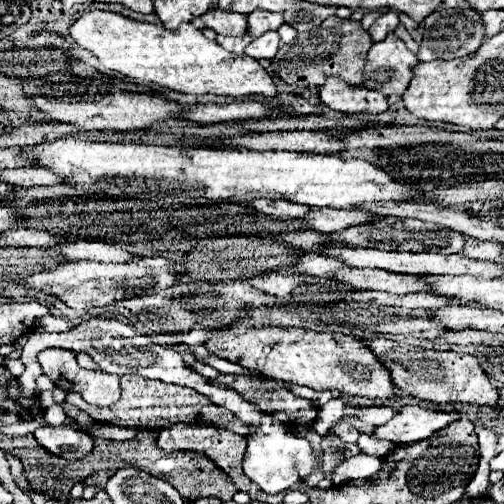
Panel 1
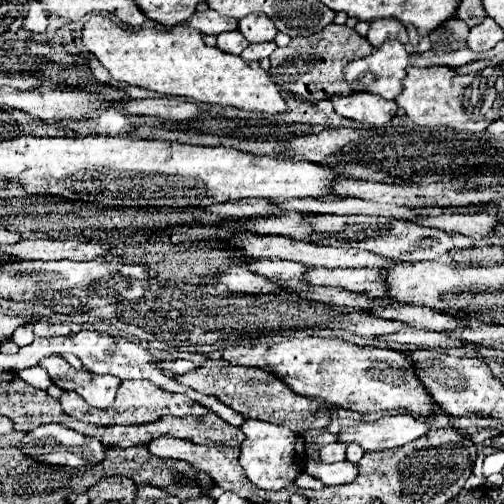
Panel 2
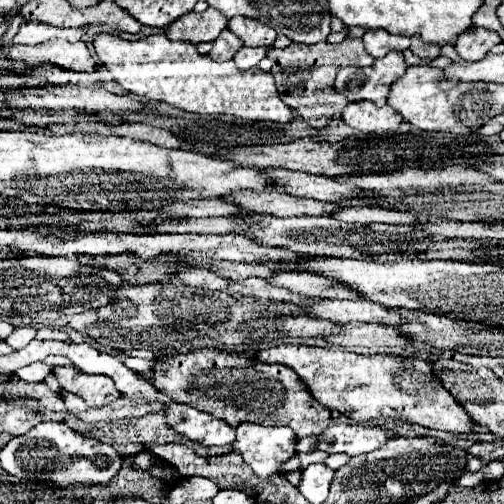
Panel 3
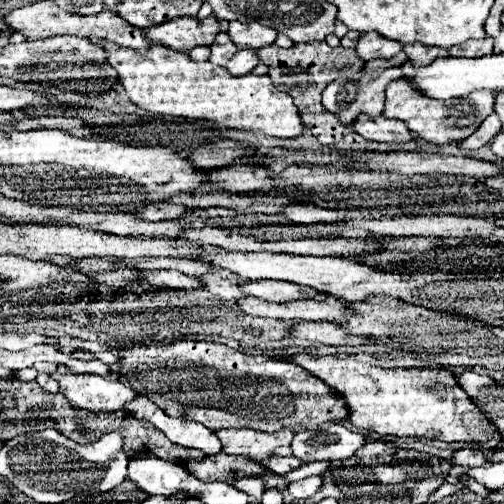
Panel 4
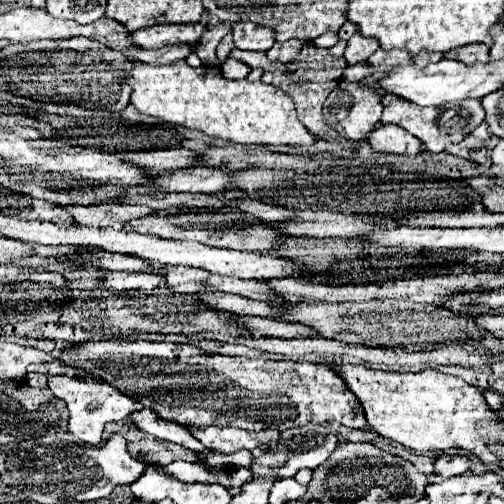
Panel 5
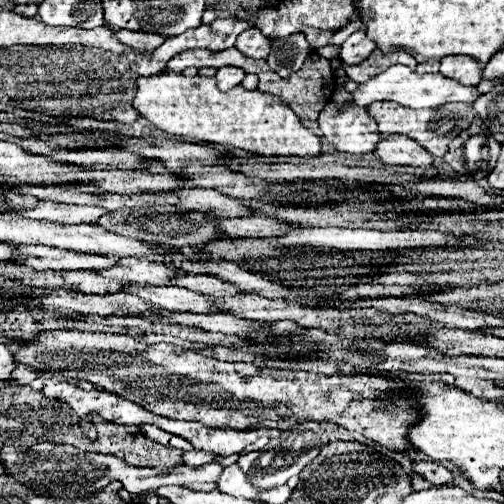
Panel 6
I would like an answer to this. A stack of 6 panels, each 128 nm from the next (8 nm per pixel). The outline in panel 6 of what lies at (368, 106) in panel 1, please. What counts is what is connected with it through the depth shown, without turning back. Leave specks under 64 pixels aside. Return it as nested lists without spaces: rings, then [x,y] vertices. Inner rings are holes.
[[[388,136],[376,144],[376,154],[384,164],[406,164],[428,168],[432,164],[432,154],[424,152],[420,144],[408,140],[408,136]]]

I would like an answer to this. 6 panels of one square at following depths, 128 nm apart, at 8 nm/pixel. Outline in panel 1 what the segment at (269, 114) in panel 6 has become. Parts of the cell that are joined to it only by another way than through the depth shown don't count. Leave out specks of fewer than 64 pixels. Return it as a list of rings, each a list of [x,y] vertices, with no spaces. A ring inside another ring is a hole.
[[[92,10],[84,12],[70,26],[70,36],[98,60],[128,78],[144,84],[158,84],[162,88],[186,94],[222,94],[246,98],[250,94],[274,96],[276,84],[268,72],[246,54],[232,54],[214,40],[208,40],[192,22],[182,24],[178,30],[166,30],[162,24],[140,22],[118,12]]]

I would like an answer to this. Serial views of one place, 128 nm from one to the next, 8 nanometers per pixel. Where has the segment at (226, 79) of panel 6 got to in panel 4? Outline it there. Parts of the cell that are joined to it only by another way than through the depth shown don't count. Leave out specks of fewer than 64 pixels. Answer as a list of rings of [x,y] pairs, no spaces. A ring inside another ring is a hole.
[[[242,48],[242,50],[238,50],[232,56],[232,60],[226,64],[226,68],[228,68],[228,72],[232,76],[242,76],[242,74],[252,72],[258,62],[260,62],[258,60],[258,50],[254,50],[254,48]]]

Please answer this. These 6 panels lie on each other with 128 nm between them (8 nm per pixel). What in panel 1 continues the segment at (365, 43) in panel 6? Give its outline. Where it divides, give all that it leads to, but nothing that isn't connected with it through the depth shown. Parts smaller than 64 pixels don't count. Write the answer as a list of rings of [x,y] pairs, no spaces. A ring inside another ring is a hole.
[[[386,12],[386,14],[382,14],[372,26],[370,26],[370,36],[372,36],[372,40],[374,42],[380,42],[380,40],[384,40],[384,36],[388,34],[388,32],[392,32],[396,26],[398,26],[400,22],[398,22],[398,14],[396,12]]]

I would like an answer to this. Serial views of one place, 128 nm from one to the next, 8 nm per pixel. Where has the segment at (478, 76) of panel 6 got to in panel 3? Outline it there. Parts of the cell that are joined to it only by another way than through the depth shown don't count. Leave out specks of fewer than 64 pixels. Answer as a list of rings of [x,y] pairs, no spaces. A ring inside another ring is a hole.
[[[472,26],[468,32],[464,32],[464,36],[460,36],[460,40],[456,40],[454,48],[464,60],[474,62],[474,60],[484,58],[486,52],[490,52],[500,42],[502,40],[494,30]]]

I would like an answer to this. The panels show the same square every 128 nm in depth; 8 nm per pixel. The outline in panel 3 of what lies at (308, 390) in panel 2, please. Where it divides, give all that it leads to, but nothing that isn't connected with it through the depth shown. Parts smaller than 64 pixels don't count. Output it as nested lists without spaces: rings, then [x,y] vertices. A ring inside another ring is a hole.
[[[280,344],[254,354],[266,364],[284,364],[292,368],[304,382],[308,392],[326,408],[338,410],[356,422],[374,422],[378,418],[400,418],[420,426],[470,432],[472,420],[464,408],[444,390],[440,380],[432,374],[428,362],[420,358],[400,358],[392,354],[352,354],[318,346]]]

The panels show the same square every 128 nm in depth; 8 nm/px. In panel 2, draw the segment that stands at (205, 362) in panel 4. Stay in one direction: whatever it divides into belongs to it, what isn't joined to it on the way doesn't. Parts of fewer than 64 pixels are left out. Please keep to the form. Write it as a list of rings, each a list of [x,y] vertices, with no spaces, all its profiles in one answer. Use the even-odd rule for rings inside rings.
[[[208,360],[204,366],[196,368],[194,372],[176,376],[182,384],[192,386],[194,390],[202,394],[216,396],[236,412],[240,412],[244,418],[256,418],[266,420],[278,426],[286,426],[296,434],[302,434],[310,428],[326,428],[328,422],[328,406],[324,400],[306,398],[300,394],[294,394],[280,378],[272,376],[270,372],[256,372],[252,376],[252,368],[228,364],[224,360]]]

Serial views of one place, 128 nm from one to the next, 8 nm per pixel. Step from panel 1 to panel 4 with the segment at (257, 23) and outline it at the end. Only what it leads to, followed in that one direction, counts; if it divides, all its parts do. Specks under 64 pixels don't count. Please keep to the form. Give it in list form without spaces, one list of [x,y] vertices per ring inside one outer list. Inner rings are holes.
[[[230,22],[228,36],[238,48],[264,48],[274,44],[278,32],[274,28],[256,24],[256,22]]]

